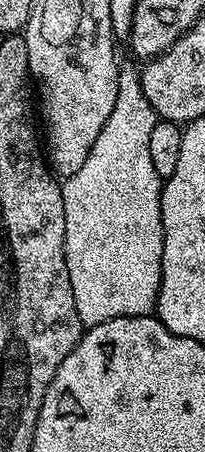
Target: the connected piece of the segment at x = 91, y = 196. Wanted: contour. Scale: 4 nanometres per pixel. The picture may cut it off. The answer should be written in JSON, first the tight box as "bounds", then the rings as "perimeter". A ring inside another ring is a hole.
{"bounds":[61,67,164,329],"perimeter":[[[123,67],[118,74],[116,106],[112,106],[112,114],[108,114],[104,130],[100,130],[96,142],[92,142],[92,150],[84,166],[61,181],[68,278],[72,282],[72,298],[76,298],[76,314],[80,314],[83,329],[112,318],[151,315],[158,303],[164,250],[162,198],[160,177],[152,167],[148,151],[148,134],[152,134],[152,126],[156,126],[158,120],[159,116],[144,96],[139,73]]]}

